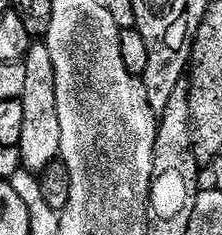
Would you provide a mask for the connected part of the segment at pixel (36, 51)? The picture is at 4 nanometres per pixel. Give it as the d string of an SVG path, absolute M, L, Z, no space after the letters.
M33 43L23 59L26 87L20 96L23 108L22 139L19 143L20 163L29 172L39 175L60 155L62 127L58 127L58 99L54 92L54 62L46 43Z

